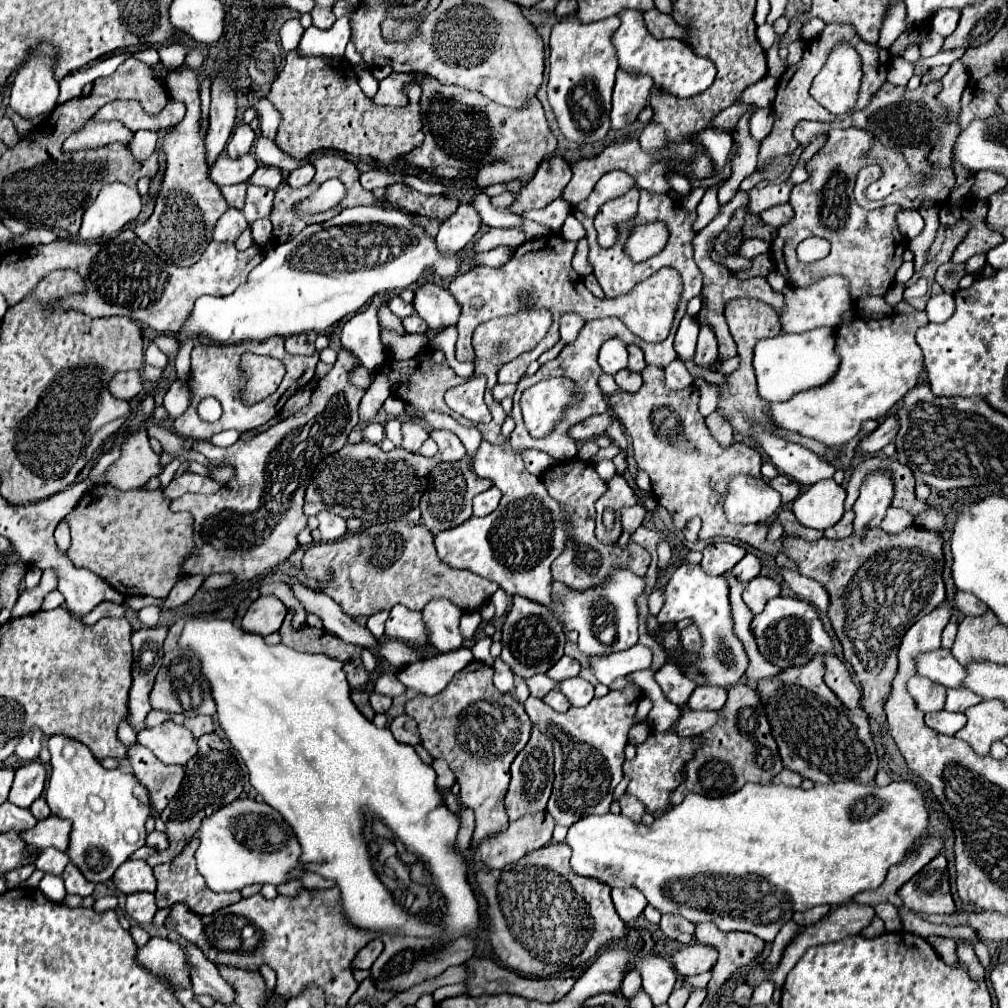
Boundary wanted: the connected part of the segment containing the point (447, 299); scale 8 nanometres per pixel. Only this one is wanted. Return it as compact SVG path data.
M426 282L414 292L412 306L432 330L442 330L446 326L452 326L460 318L458 302L446 288L434 282Z

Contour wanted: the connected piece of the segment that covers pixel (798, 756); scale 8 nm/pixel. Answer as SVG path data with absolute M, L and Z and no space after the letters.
M818 654L804 668L788 668L780 676L758 684L782 764L814 784L846 780L868 784L874 780L878 770L878 756L868 718L858 710L846 708L824 684L822 676L824 660Z

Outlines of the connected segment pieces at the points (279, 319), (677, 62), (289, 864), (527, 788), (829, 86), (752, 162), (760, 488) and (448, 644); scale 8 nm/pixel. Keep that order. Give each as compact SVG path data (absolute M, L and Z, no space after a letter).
M354 206L344 208L332 220L322 224L306 226L290 242L278 244L268 250L264 260L248 274L248 280L236 288L230 296L202 296L184 328L178 334L178 340L198 338L206 334L224 346L240 344L244 340L266 340L270 336L292 336L302 332L326 332L342 318L357 312L374 294L390 294L394 290L404 290L414 282L420 282L426 270L432 270L434 278L446 280L454 278L462 266L464 258L460 252L442 254L436 248L436 240L424 234L422 226L416 226L408 212L382 206Z
M622 10L616 14L620 18L620 28L614 34L614 46L618 50L618 62L622 70L650 74L658 88L668 90L678 98L690 98L704 92L716 76L714 62L694 54L682 40L656 40L644 24L644 16L638 10Z
M238 798L230 806L204 818L196 836L200 838L200 846L196 850L198 872L214 892L234 892L256 882L278 886L294 880L290 874L292 870L304 872L304 864L300 864L302 850L296 842L296 834L268 804Z
M534 726L530 742L524 746L524 750L520 750L520 754L514 758L512 768L510 768L512 778L510 778L506 798L504 798L504 806L506 806L506 814L508 814L510 822L514 822L514 818L520 818L524 814L536 814L536 812L546 810L546 802L550 798L550 790L552 790L552 782L554 782L552 766L554 766L552 744Z
M846 42L844 46L836 46L826 64L822 66L822 70L818 72L818 76L812 82L810 94L814 96L814 100L818 104L822 104L826 110L830 110L832 114L840 116L852 110L856 98L858 98L858 88L860 88L860 78L862 78L862 66L860 66L860 56L858 52L850 46L850 42Z
M748 110L736 124L732 136L738 142L738 152L732 160L732 176L722 184L722 188L718 190L718 202L726 204L739 189L740 183L754 170L758 164L758 150L760 150L760 142L754 140L750 136L750 118L752 118L754 110Z
M746 474L728 482L724 514L732 524L766 522L780 508L780 494L760 478Z
M432 600L424 606L422 610L424 614L424 622L430 628L430 638L428 642L434 646L439 653L446 653L456 650L462 646L464 638L458 630L458 622L462 616L462 610L444 600Z

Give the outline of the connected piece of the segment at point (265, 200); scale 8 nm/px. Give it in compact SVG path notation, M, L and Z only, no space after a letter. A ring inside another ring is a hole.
M248 182L248 194L246 194L246 206L244 206L244 216L250 222L256 218L268 218L274 208L274 194L268 192L268 188L262 186L252 186Z

